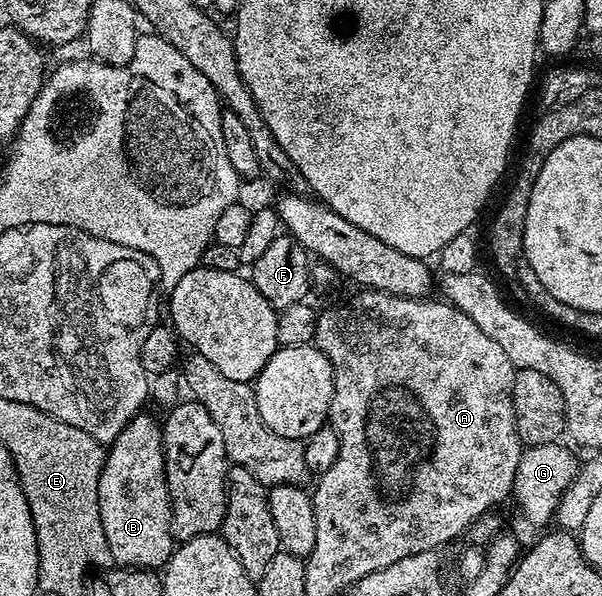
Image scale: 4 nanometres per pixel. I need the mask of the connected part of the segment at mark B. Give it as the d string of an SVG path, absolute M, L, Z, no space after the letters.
M139 414L130 419L128 426L124 426L124 430L120 430L120 434L109 445L98 483L98 505L100 506L100 522L104 526L104 538L108 538L108 550L112 550L114 564L123 568L162 570L170 560L170 555L174 553L176 537L173 528L170 527L170 492L166 488L166 463L162 453L162 425L157 419L154 421L152 417L146 415Z

